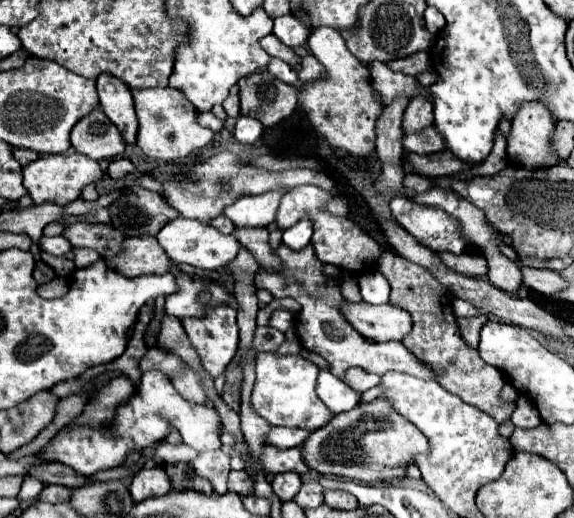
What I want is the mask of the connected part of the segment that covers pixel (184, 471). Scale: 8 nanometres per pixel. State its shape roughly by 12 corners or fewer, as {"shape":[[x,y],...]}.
{"shape":[[186,463],[164,467],[174,491],[212,495],[212,485]]}

